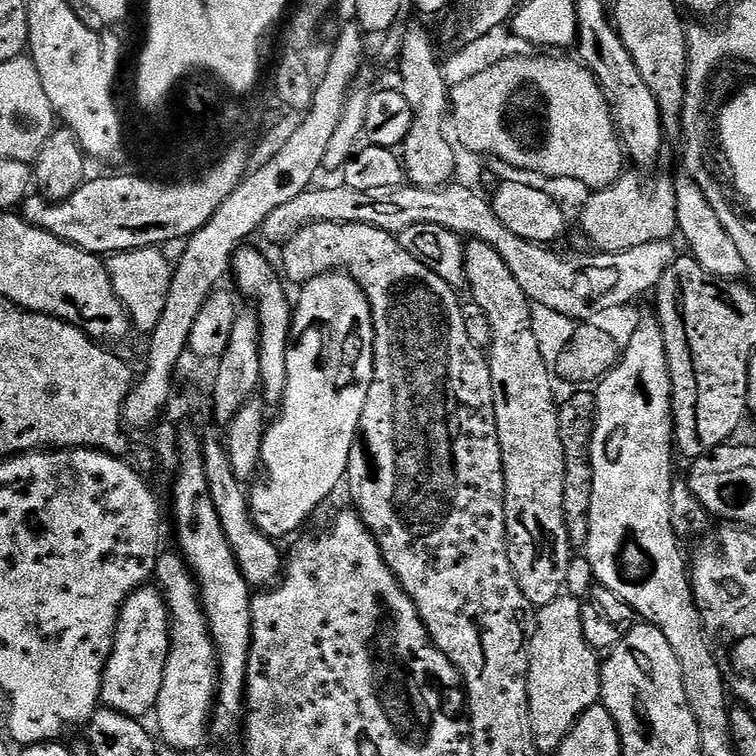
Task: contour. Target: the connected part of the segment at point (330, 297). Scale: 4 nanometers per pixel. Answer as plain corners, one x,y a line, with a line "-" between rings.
343,270
327,272
318,278
314,278
310,283
303,285
299,289
300,297
295,297
294,307
292,309
292,332
289,338
289,346
286,350
286,390
285,396
278,406
280,417
273,419
268,426
268,433
264,435
262,442
262,465
263,475
268,475
268,480
264,480
256,489
251,489
250,503
252,506
252,517
256,523
256,529
264,532
273,538
288,536
291,532
299,533
304,523
316,512
316,507
335,490
341,487
342,481
348,474
348,463
352,447
358,443
358,433
360,431
360,419
362,410
366,406
366,398
370,394
370,382
374,378
374,322
372,321
372,307
366,298
364,291
358,286
358,282
353,276
349,276

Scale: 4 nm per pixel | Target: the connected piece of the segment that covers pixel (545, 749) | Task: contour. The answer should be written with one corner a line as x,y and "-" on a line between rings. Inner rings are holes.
565,594
557,598
554,602
550,602
546,607
539,609
536,618
536,633
532,635
532,643
528,645
528,697
530,698
530,722
534,730
534,746
541,754
554,754
558,750
558,746
562,746
562,742
570,734
573,726
580,721
580,716
586,710
590,710
590,706
594,706
600,700
600,670
602,667
601,657
596,657
596,652
590,645
584,641
584,612
580,609
581,601
575,597

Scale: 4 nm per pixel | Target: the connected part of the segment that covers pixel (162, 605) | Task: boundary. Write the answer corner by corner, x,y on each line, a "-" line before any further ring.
145,586
131,592
120,608
112,653
104,667
100,698
103,707
127,716
144,718
151,713
162,690
162,674
166,674
166,658
170,650
168,604
164,593
156,586

